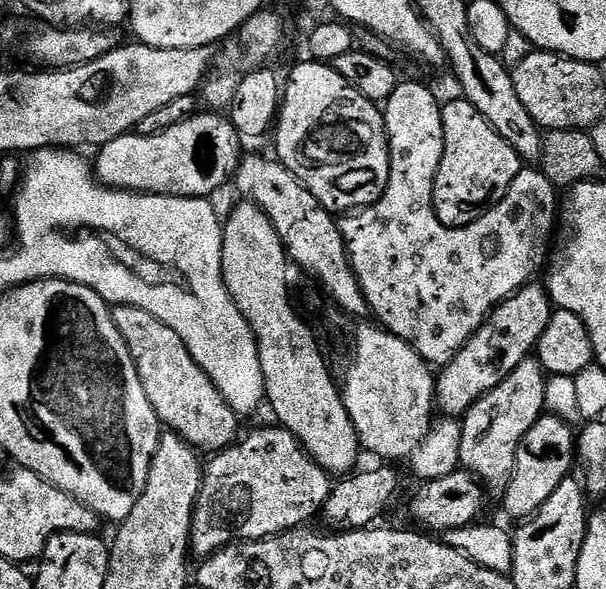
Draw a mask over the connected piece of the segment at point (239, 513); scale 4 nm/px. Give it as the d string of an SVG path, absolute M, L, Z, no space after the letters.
M273 427L258 428L247 436L245 433L229 448L222 449L205 461L200 494L194 507L194 525L190 531L190 546L195 557L205 558L229 544L263 540L309 525L310 519L317 517L328 502L332 489L331 474L313 460L288 429Z

